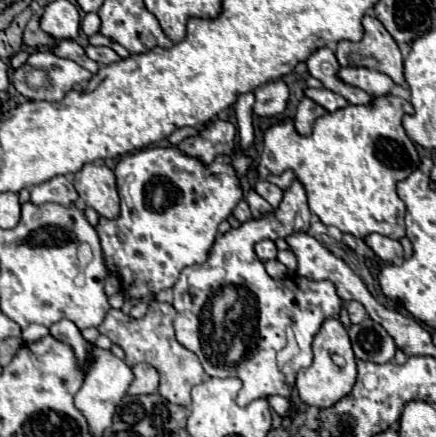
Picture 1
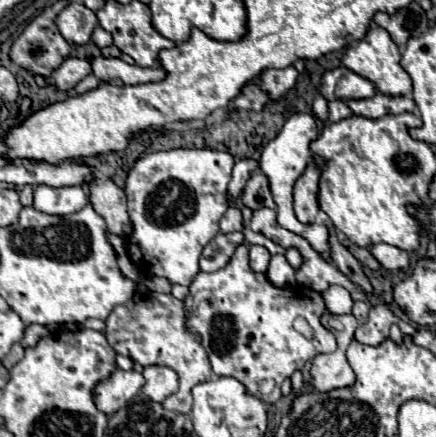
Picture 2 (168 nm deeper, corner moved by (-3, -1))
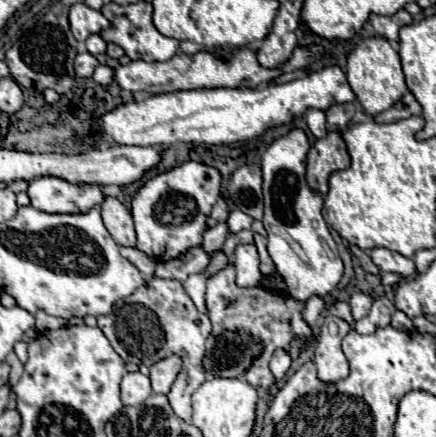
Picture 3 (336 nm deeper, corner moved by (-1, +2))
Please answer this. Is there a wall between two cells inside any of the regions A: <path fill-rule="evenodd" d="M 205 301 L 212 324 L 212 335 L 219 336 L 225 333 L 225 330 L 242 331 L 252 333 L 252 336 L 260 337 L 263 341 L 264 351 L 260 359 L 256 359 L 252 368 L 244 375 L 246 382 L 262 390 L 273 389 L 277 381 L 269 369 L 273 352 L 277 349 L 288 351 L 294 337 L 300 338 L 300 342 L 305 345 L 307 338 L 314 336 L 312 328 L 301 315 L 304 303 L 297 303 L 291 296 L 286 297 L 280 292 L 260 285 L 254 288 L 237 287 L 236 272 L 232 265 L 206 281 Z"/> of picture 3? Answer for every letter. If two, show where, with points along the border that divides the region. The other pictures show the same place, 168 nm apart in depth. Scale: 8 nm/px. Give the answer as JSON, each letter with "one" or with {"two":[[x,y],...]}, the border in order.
{"A":"one"}

